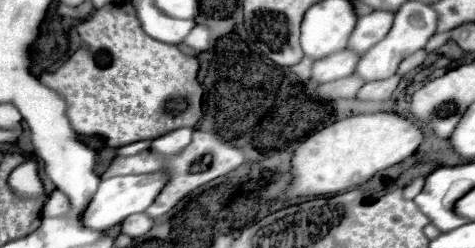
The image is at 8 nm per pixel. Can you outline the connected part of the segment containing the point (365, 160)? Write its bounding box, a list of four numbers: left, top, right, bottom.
[283,113,423,199]

